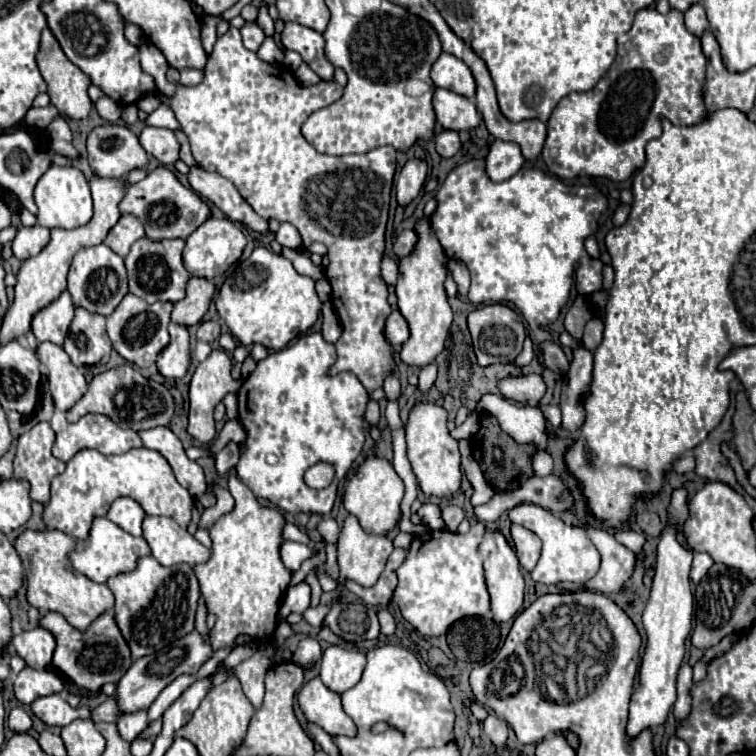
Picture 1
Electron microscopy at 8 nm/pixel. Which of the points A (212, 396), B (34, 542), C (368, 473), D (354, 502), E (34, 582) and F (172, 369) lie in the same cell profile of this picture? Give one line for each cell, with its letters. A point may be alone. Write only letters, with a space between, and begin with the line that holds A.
A
B E
C D
F

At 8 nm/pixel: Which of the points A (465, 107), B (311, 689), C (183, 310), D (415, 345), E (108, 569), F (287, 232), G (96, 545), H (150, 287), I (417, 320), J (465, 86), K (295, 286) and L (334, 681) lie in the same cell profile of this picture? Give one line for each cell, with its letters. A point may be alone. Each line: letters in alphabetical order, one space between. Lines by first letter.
A
B
C
D I
E G
F
H
J
K
L

